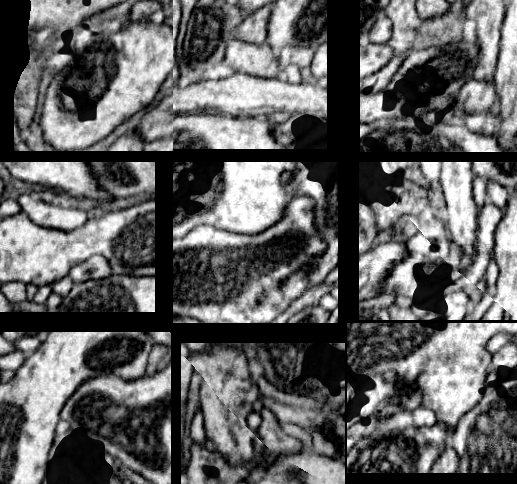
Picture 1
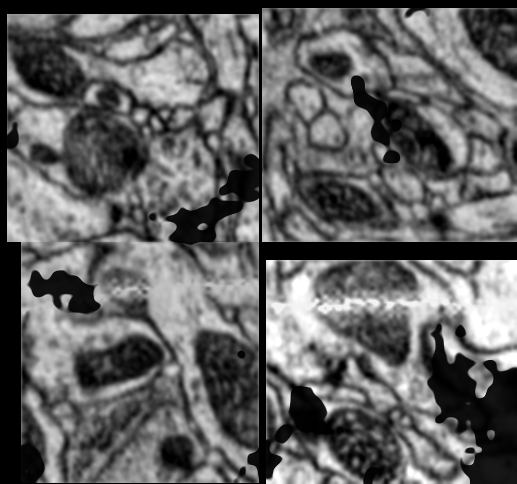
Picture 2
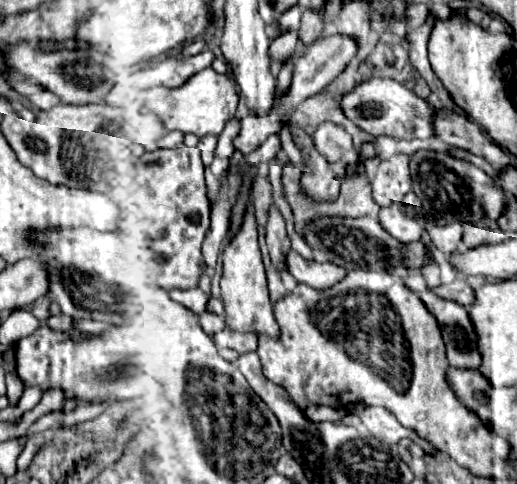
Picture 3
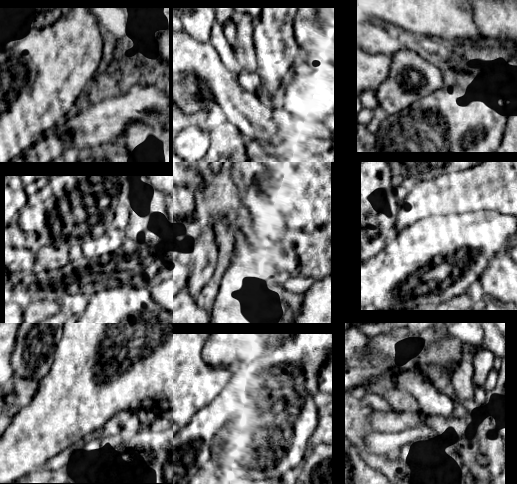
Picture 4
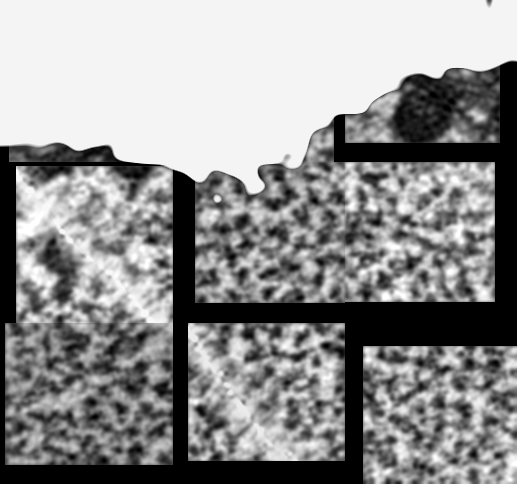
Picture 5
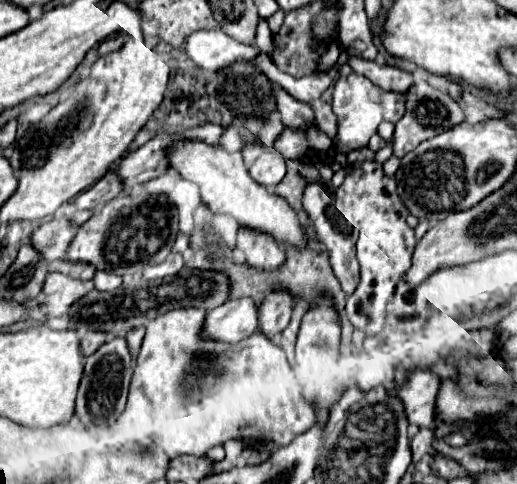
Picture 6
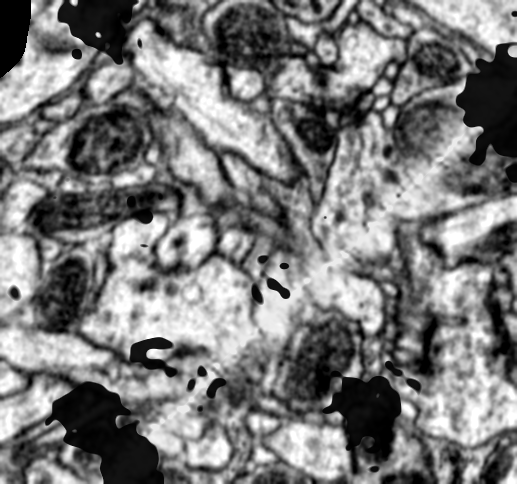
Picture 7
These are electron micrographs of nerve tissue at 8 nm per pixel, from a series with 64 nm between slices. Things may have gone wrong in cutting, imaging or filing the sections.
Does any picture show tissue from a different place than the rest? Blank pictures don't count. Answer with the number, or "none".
5

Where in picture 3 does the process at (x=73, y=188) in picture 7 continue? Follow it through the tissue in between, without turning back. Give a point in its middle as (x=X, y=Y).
(x=447, y=239)

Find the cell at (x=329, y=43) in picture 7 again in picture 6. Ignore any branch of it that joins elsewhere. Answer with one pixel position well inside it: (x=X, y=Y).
(x=326, y=120)

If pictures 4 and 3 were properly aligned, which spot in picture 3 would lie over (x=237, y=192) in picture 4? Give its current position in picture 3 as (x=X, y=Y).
(x=249, y=189)

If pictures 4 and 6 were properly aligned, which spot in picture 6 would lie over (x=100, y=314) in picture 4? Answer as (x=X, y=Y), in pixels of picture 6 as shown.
(x=163, y=337)

